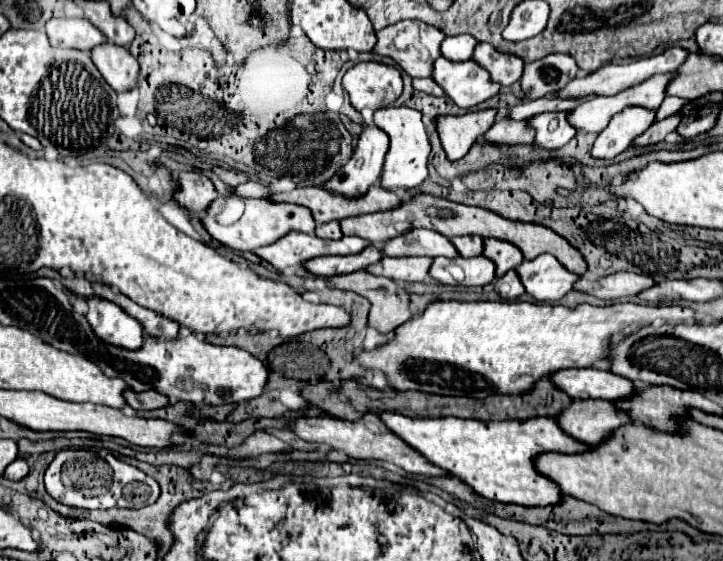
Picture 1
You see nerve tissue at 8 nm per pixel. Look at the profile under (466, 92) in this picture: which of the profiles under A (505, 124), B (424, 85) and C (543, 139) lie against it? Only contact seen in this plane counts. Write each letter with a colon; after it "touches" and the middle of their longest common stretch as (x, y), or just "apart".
A: apart
B: touches (439, 85)
C: apart

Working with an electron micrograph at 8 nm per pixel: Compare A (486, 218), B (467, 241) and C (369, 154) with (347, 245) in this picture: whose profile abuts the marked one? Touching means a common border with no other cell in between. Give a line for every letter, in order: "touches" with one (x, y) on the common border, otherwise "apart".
A: touches (358, 236)
B: apart
C: apart

